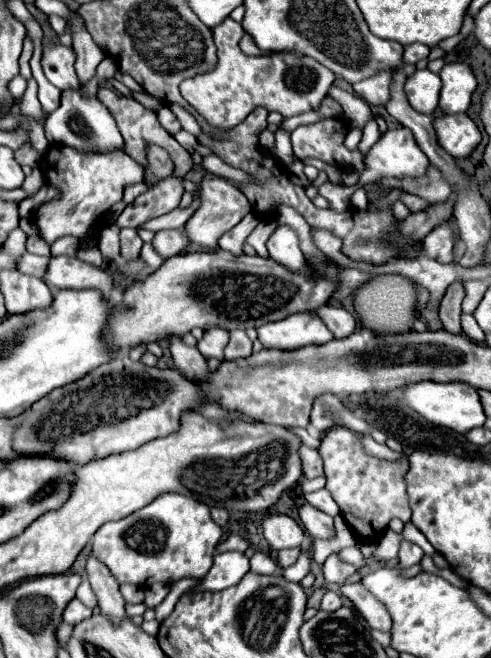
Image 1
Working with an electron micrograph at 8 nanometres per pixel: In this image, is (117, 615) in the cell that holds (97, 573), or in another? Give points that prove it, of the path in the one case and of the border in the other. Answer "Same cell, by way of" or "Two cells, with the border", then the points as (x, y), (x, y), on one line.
Same cell, by way of (106, 594)

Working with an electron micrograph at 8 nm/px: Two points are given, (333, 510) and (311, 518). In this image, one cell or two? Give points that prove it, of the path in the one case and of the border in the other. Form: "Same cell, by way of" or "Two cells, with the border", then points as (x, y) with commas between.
Two cells, with the border (303, 502), (311, 504), (312, 506), (318, 508), (318, 510), (328, 513), (330, 516), (334, 517)

